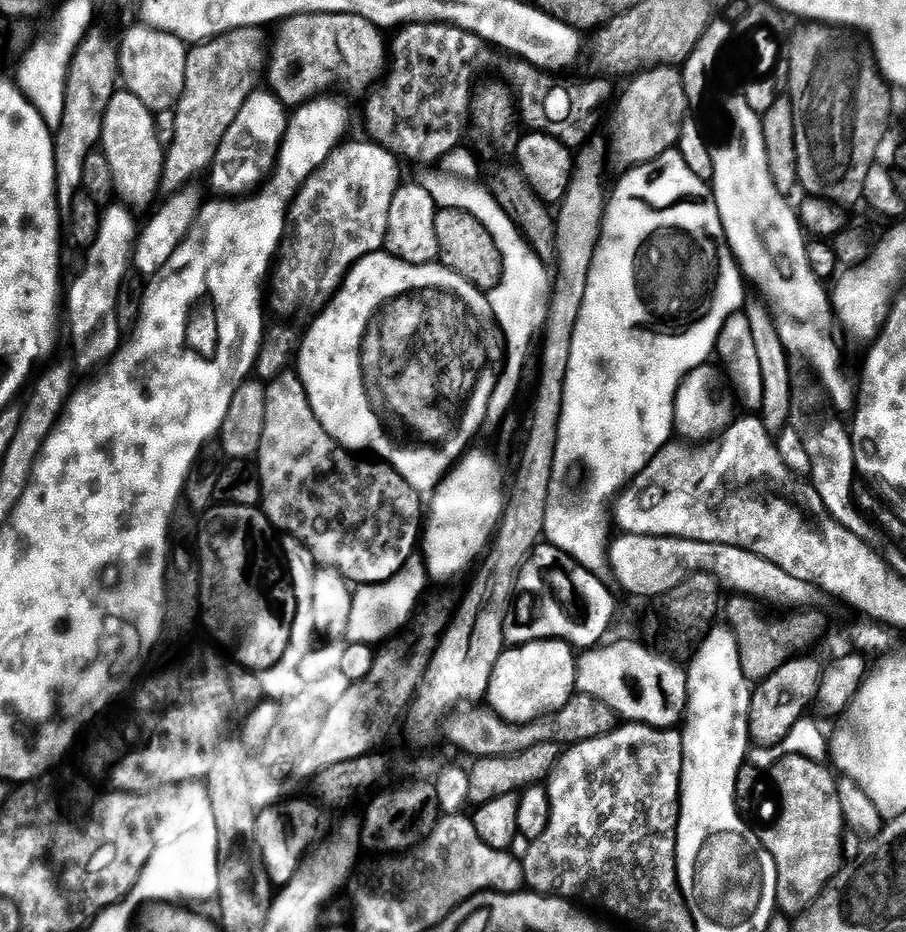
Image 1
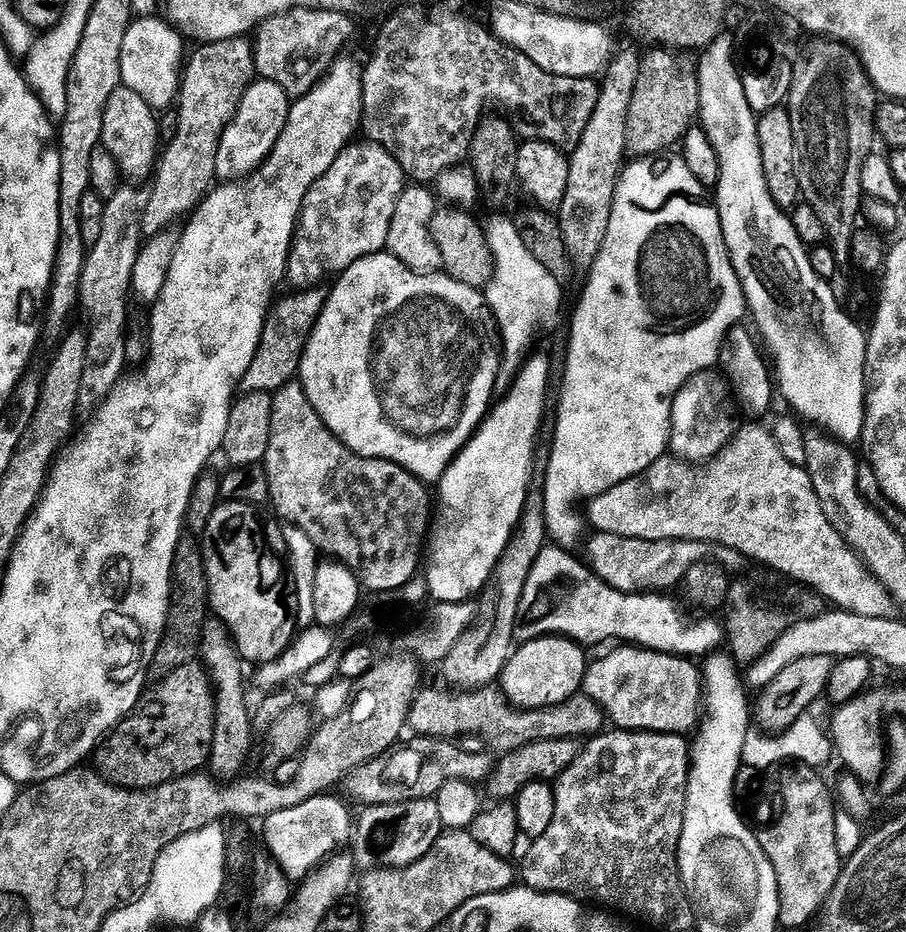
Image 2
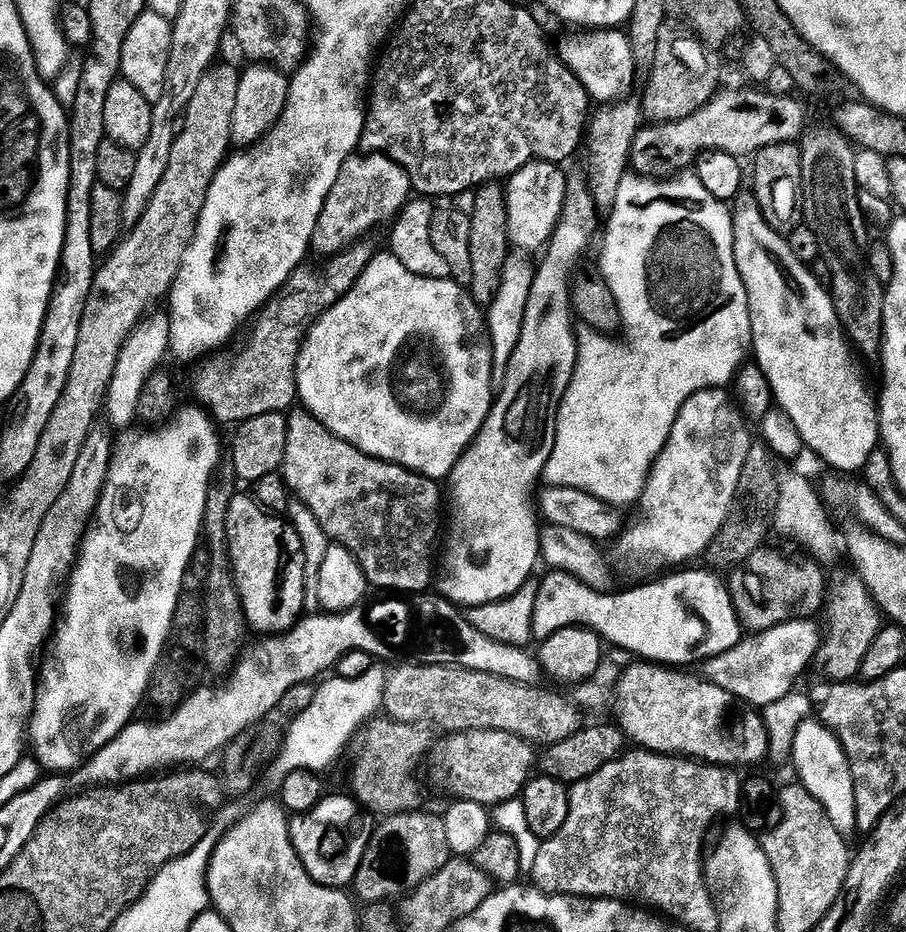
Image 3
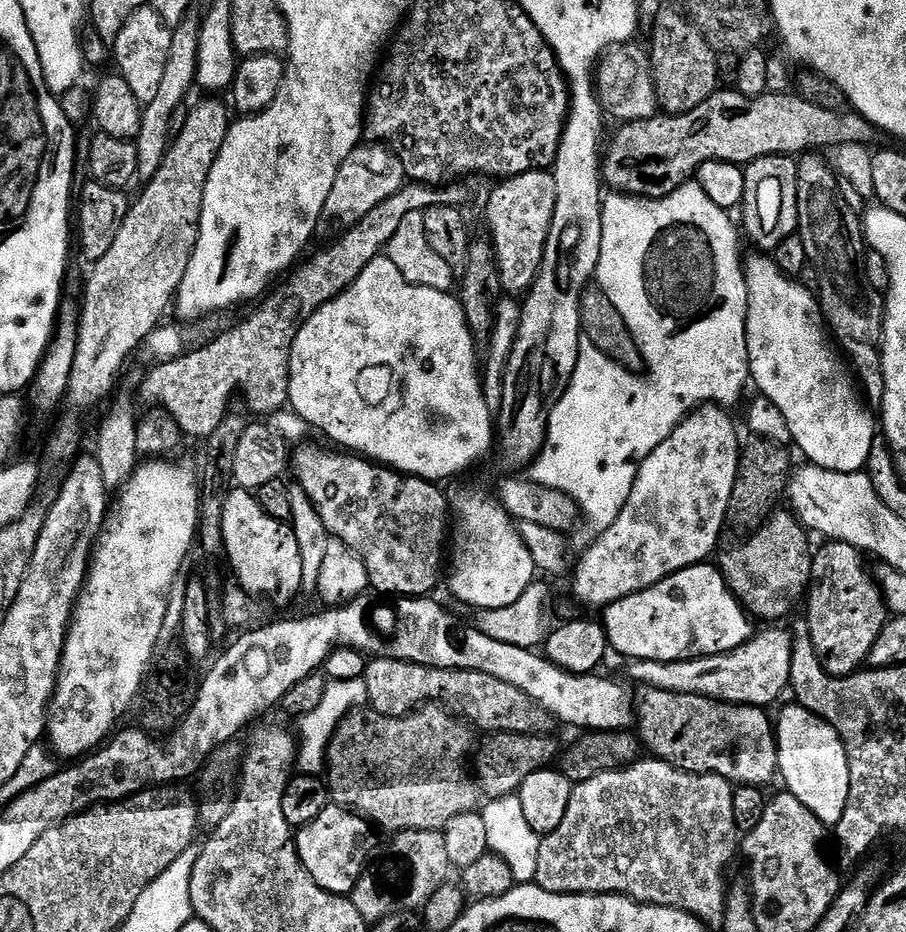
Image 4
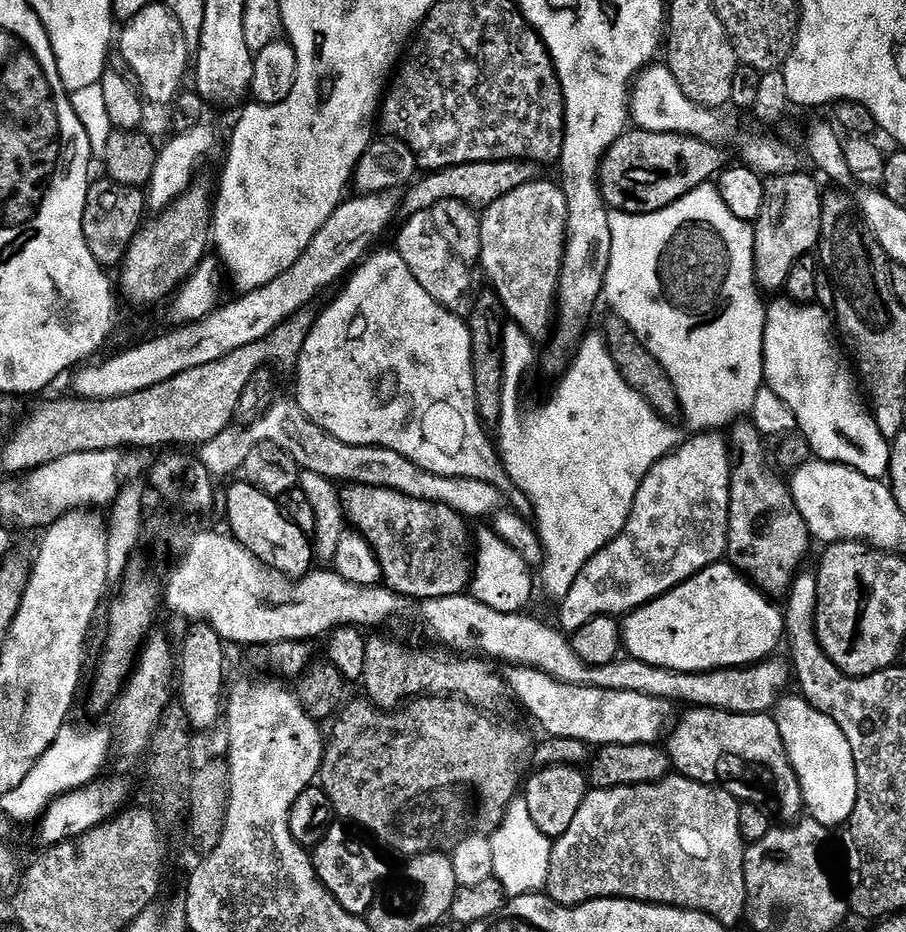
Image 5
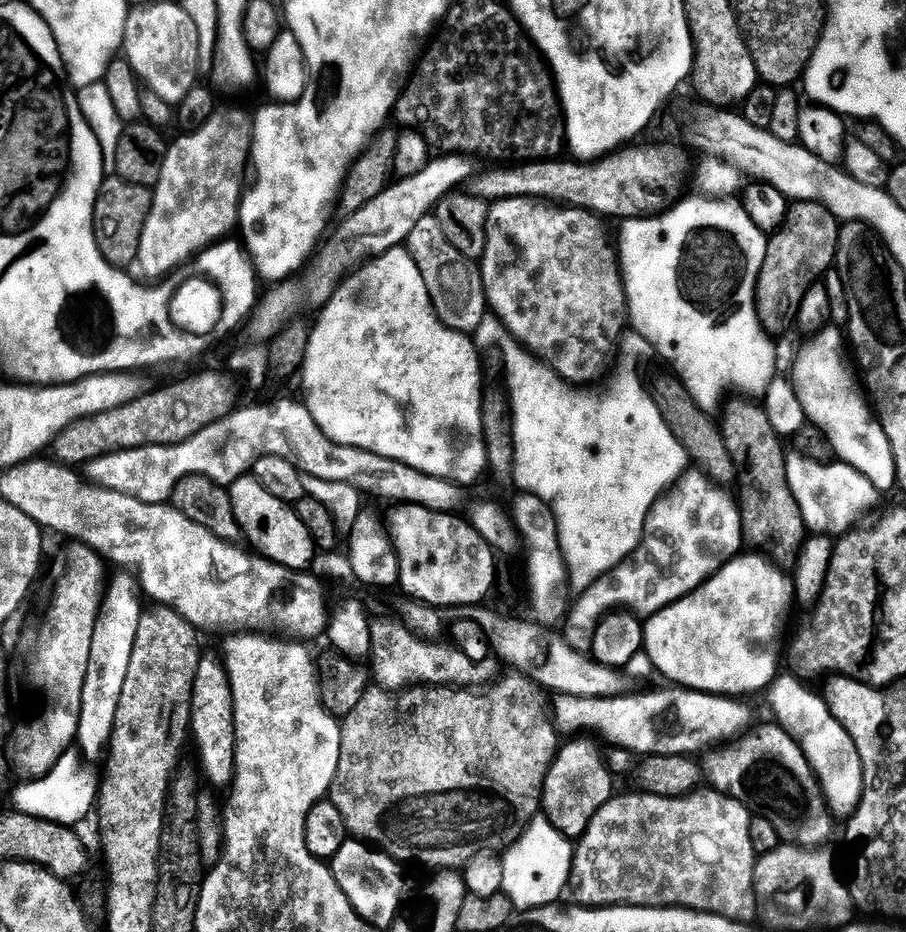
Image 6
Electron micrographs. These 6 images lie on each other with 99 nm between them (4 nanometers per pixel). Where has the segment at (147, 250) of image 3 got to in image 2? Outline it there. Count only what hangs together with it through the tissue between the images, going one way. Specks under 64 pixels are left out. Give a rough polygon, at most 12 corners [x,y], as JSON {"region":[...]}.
{"region":[[247,39],[201,45],[138,216],[148,236],[200,207],[241,96]]}

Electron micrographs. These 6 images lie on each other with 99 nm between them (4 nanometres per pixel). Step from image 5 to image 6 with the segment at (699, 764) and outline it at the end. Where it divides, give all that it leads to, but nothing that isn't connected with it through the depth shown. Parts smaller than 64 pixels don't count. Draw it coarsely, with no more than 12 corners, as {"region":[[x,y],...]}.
{"region":[[775,722],[707,753],[706,780],[785,845],[820,850],[834,813]]}

